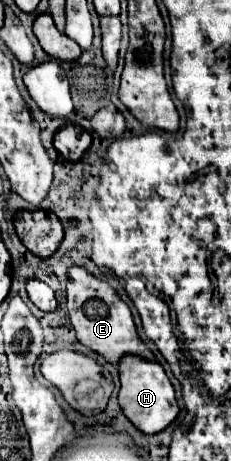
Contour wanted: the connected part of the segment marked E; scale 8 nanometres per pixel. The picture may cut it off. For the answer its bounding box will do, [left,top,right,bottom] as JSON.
[66,267,154,365]

